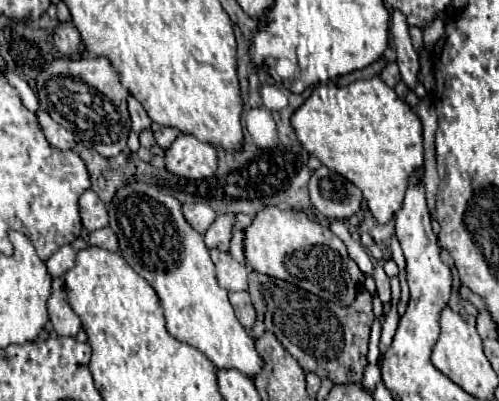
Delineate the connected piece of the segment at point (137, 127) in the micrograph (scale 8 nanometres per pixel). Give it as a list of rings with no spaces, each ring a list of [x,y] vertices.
[[[133,95],[127,97],[127,107],[129,107],[129,113],[131,113],[131,121],[133,121],[133,131],[135,131],[135,133],[139,133],[139,131],[151,127],[149,115],[145,113],[145,109],[141,107],[141,103],[139,103]]]

